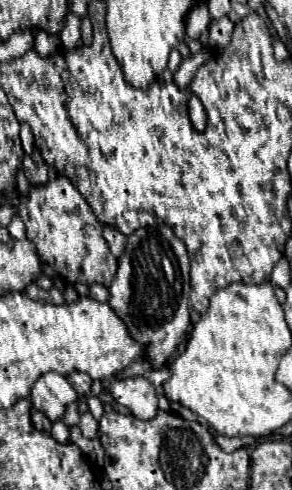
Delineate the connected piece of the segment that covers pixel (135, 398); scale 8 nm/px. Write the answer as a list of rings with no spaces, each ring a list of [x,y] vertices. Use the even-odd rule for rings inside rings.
[[[129,377],[129,379],[113,379],[111,395],[117,403],[125,405],[137,419],[153,419],[157,405],[157,391],[145,377]]]

